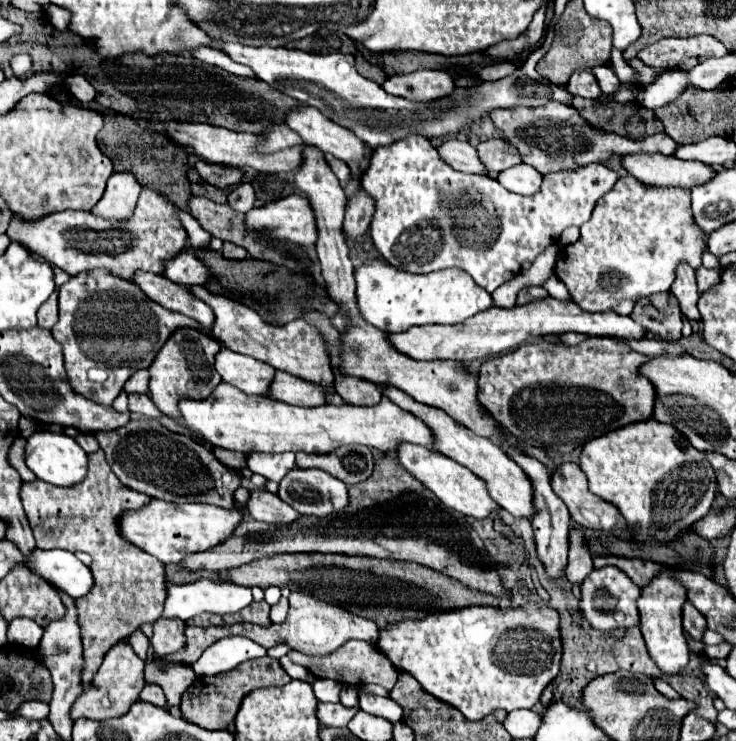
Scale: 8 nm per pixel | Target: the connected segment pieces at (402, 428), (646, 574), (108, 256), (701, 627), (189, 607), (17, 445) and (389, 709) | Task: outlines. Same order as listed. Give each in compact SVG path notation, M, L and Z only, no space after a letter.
M219 384L211 398L181 400L179 406L185 422L199 430L211 446L221 446L235 452L313 452L331 454L345 444L363 444L381 454L395 454L399 444L419 444L433 452L437 450L435 436L417 416L393 404L385 394L377 406L317 406L299 408L269 396L247 396L231 384Z
M597 556L593 560L593 568L603 568L603 566L617 566L619 570L623 570L629 578L633 578L635 584L639 584L639 588L643 588L659 570L665 570L663 566L651 562L651 560L643 560L643 558L623 558L623 556Z
M151 188L141 190L137 208L129 220L99 218L81 210L55 212L39 222L23 222L19 216L13 216L7 236L27 244L69 276L95 268L107 268L121 278L133 278L137 270L163 274L165 262L187 248L187 232L179 220L177 206Z
M685 602L685 608L683 608L683 630L695 638L695 640L703 640L703 634L707 630L707 622L705 622L705 616L691 604L691 602Z
M165 578L165 588L167 588L167 598L165 598L165 610L161 618L179 618L179 620L189 620L193 616L199 616L201 612L211 612L211 614L233 614L243 610L253 602L251 588L227 582L227 580L217 580L217 578L199 578L195 582L189 582L185 586L177 586Z
M17 436L15 442L9 448L7 460L19 472L19 476L21 476L23 482L31 482L31 480L35 480L35 474L31 474L31 470L27 470L25 462L23 462L23 446L25 446L25 438L23 436Z
M359 688L359 708L373 716L387 718L389 722L399 722L403 718L403 708L395 700L369 694L365 688Z

